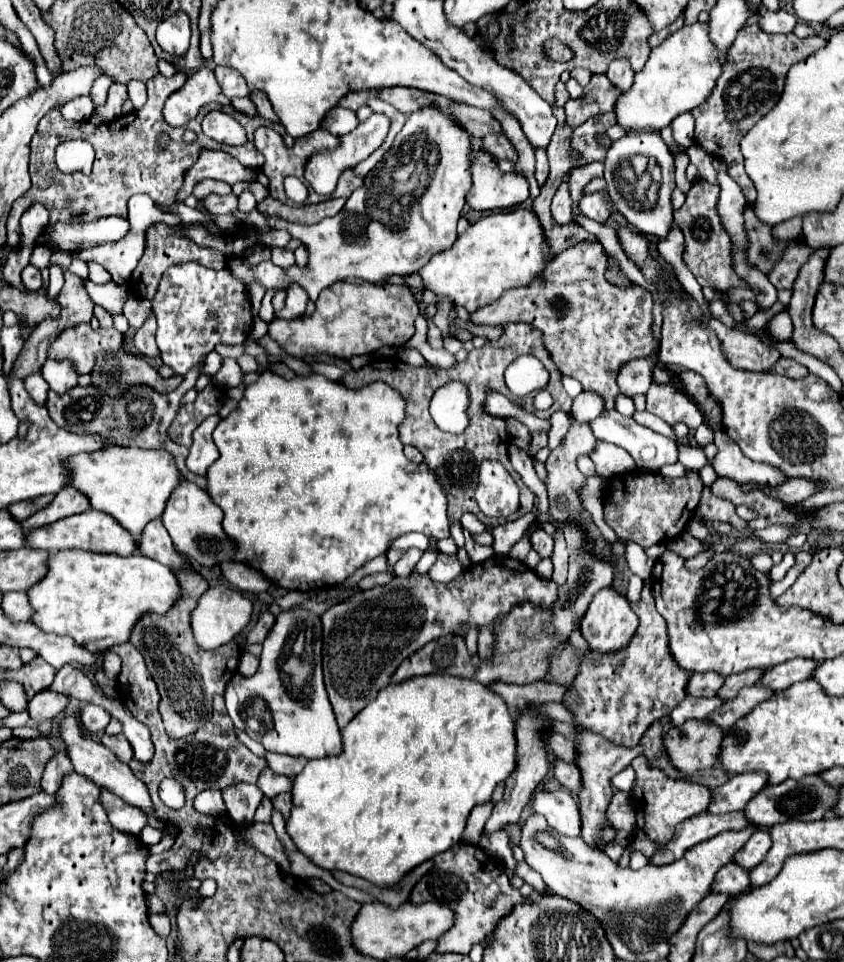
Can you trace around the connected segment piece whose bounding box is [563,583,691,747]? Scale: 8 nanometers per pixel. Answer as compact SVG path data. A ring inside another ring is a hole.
M645 583L641 603L633 605L633 609L639 615L639 629L629 645L617 653L587 651L571 683L571 691L563 697L563 705L577 717L583 729L623 747L635 747L653 721L667 717L685 699L685 685L691 677L673 663L667 625L657 613L651 583Z

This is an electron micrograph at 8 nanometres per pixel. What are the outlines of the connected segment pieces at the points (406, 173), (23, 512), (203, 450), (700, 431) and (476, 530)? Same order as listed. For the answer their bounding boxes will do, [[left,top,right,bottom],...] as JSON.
[[227,109,471,301],[9,495,53,521],[187,415,221,475],[695,423,713,447],[461,513,487,535]]

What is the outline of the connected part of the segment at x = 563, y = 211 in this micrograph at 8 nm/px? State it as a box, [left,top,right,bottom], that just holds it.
[551,173,573,225]

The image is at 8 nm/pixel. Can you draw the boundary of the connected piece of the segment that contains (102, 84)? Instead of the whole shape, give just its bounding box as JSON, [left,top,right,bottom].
[91,75,113,107]

